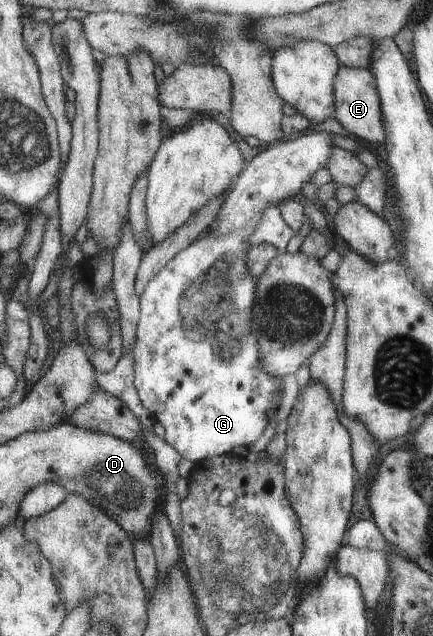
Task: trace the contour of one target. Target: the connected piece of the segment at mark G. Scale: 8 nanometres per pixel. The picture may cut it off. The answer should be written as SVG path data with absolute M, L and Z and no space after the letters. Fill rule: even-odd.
M328 130L326 132L304 134L304 136L301 135L294 138L285 138L284 141L274 143L265 150L262 150L260 154L252 157L252 160L242 170L242 174L239 174L234 179L234 183L231 185L231 192L228 194L220 211L216 214L214 221L206 228L206 234L200 234L190 247L187 247L171 260L168 260L168 263L146 284L146 287L139 295L139 322L135 329L132 348L134 360L133 386L140 403L148 410L151 419L153 421L158 420L164 428L163 441L172 446L172 449L178 452L178 455L188 463L194 464L207 458L226 455L237 446L247 447L250 442L254 441L263 432L266 422L273 416L274 411L278 407L280 400L276 402L277 397L275 394L276 391L281 389L282 396L282 380L279 377L267 376L267 373L263 372L260 358L258 358L260 354L258 354L258 348L256 348L258 334L250 327L254 318L254 305L252 305L252 302L256 296L257 280L252 278L246 266L246 255L251 248L249 245L250 236L252 236L256 226L258 226L262 212L268 206L278 204L284 199L292 198L292 196L299 197L300 188L307 181L309 182L310 175L317 169L326 166L327 160L330 159L332 148L335 148L330 142L329 135L330 132Z

